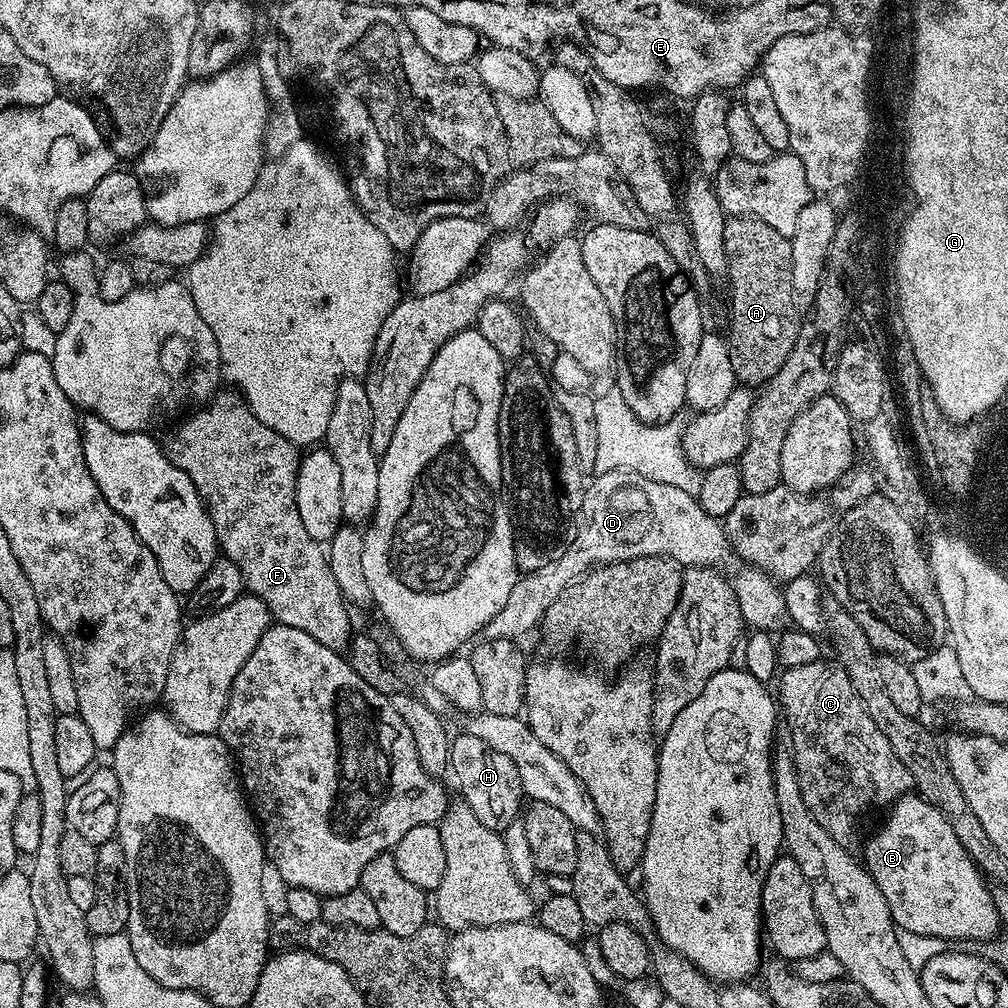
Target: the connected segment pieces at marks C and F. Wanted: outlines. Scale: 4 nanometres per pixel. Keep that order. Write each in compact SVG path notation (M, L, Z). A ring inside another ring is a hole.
M821 658L810 662L810 666L783 669L779 684L778 704L782 709L783 723L785 720L792 731L790 747L792 759L796 762L802 798L817 822L835 840L848 842L856 832L856 819L871 804L891 806L913 791L910 770L898 762L898 754L894 754L890 742L886 742L886 734L874 726L870 714L866 714L866 706L862 706L858 694L854 694L854 686L850 686L846 670L835 659Z
M217 391L203 407L196 410L201 412L186 417L168 437L163 437L162 447L166 458L170 458L170 462L174 462L174 466L178 466L178 470L182 470L186 478L194 482L216 531L219 551L228 556L238 570L242 570L245 589L266 602L273 621L294 626L294 630L310 634L310 638L322 642L322 646L343 653L354 637L352 620L348 617L349 605L331 573L321 541L306 534L302 514L298 514L296 475L301 453L297 445L261 422L248 409L247 402L239 392L228 391Z

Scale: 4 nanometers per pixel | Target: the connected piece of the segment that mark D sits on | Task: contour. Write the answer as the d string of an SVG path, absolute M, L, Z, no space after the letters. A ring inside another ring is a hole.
M619 468L591 477L562 558L554 558L550 566L525 572L517 579L502 610L486 622L483 639L519 641L520 636L526 635L535 624L537 627L543 621L550 602L554 602L566 586L580 579L584 573L601 564L616 564L620 560L643 556L669 556L681 566L713 568L723 573L737 596L741 618L749 629L779 629L779 624L786 620L783 591L774 583L772 576L749 564L736 552L723 523L717 517L706 514L693 493Z

